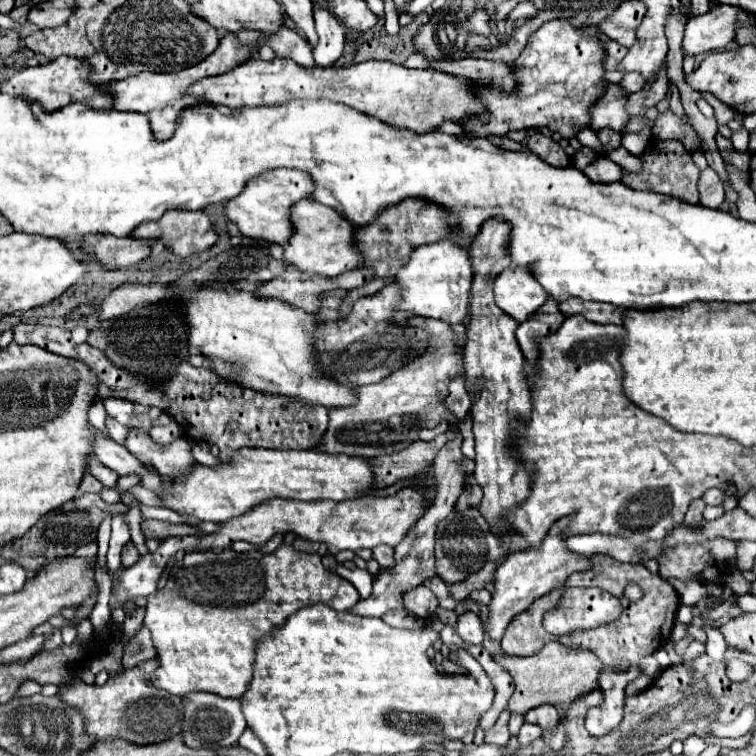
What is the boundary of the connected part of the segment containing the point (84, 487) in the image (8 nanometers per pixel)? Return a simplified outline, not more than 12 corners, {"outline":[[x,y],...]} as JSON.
{"outline":[[83,475],[79,495],[99,493],[103,485],[93,475]]}

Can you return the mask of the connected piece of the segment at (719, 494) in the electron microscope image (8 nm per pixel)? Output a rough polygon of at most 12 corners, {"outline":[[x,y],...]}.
{"outline":[[712,488],[702,496],[706,505],[718,505],[724,501],[724,492]]}

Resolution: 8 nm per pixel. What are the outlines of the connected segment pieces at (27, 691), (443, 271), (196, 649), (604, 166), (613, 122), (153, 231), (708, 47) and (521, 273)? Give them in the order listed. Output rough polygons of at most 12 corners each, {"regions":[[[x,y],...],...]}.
{"regions":[[[33,679],[19,685],[17,697],[29,697],[41,693],[41,685]],[[449,239],[395,273],[397,311],[463,323],[473,269]],[[291,545],[187,553],[147,597],[171,695],[239,699],[255,641],[357,589]],[[597,157],[583,173],[591,181],[619,181],[621,167]],[[621,87],[607,93],[591,107],[589,129],[621,131],[627,123]],[[167,211],[135,239],[159,239],[179,257],[217,241],[205,211]],[[717,5],[685,25],[683,55],[721,51],[753,17]],[[529,267],[503,269],[495,305],[517,323],[549,297]]]}

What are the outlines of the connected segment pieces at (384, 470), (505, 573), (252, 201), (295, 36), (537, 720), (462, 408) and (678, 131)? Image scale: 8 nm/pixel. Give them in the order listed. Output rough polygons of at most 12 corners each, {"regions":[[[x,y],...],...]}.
{"regions":[[[421,439],[371,459],[375,485],[389,487],[429,467],[439,447]],[[569,519],[541,549],[511,553],[495,571],[485,627],[491,641],[529,605],[589,567],[565,549]],[[271,169],[227,201],[243,237],[283,245],[307,173]],[[285,25],[261,37],[277,57],[315,67],[307,39]],[[551,705],[531,709],[527,723],[555,731],[559,713]],[[465,379],[449,381],[447,409],[463,421],[471,409]],[[657,117],[655,139],[679,139],[687,149],[701,143],[687,117]]]}

